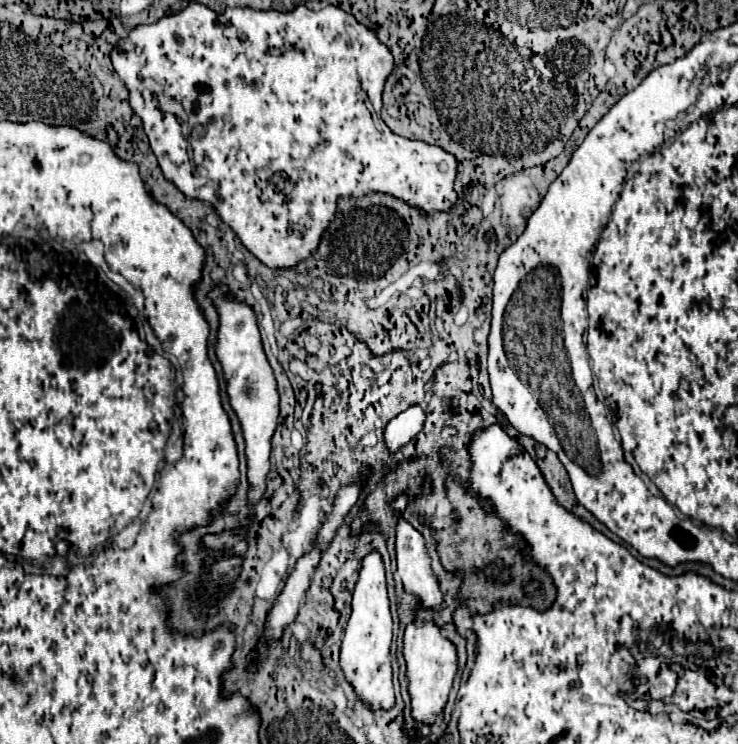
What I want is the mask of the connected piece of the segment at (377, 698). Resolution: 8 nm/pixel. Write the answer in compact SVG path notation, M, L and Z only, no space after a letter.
M373 550L363 558L359 578L355 582L351 616L345 626L345 636L339 650L339 666L345 680L351 684L359 700L371 710L391 710L395 704L393 670L391 670L391 642L393 642L393 618L389 610L385 566L381 554Z

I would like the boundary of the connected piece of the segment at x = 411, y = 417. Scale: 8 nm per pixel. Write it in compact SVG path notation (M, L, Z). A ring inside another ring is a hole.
M413 404L407 410L399 412L385 426L385 432L383 432L385 448L391 454L401 450L405 444L409 444L421 432L423 422L425 422L425 410L421 404Z

